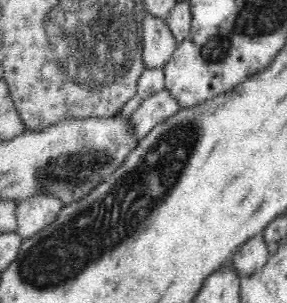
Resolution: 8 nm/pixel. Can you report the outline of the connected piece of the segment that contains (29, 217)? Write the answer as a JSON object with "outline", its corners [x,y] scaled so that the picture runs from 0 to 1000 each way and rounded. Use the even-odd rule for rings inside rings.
{"outline":[[[181,634],[101,647],[56,677],[56,766],[84,792],[185,736],[220,686],[220,667]]]}

